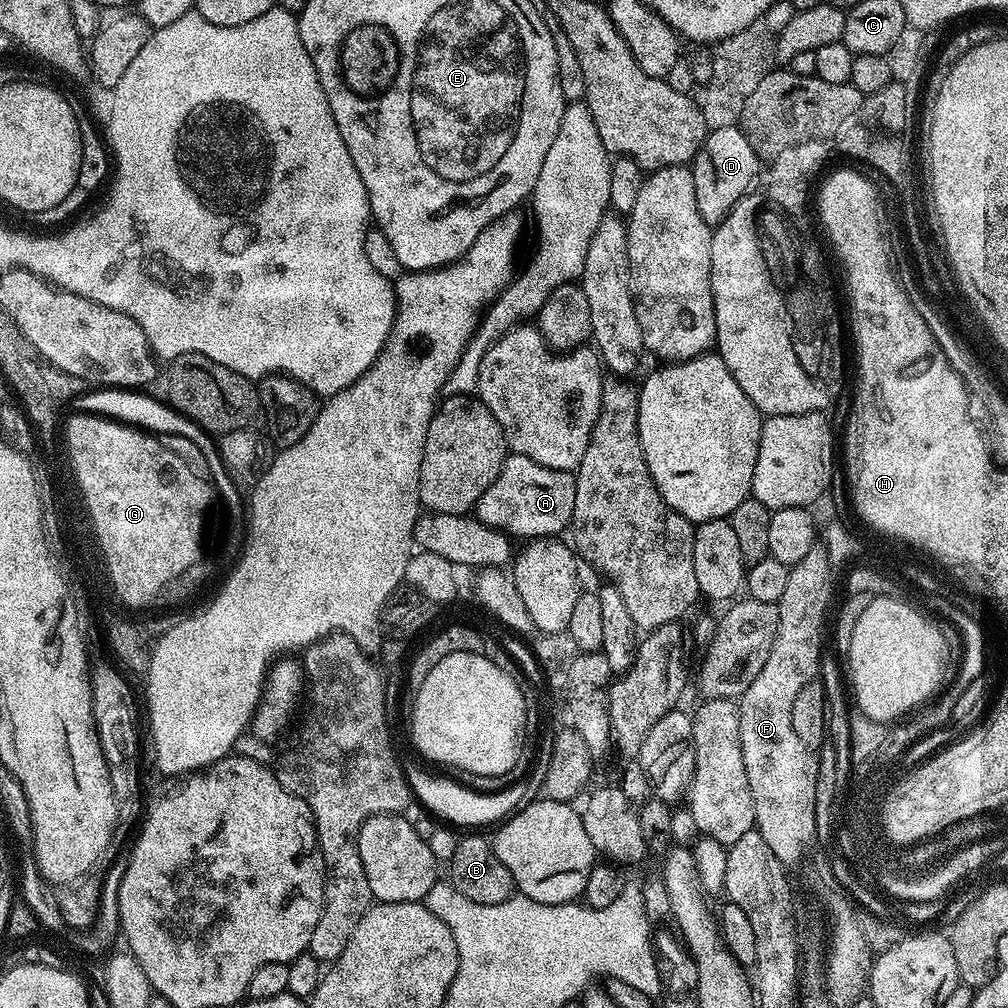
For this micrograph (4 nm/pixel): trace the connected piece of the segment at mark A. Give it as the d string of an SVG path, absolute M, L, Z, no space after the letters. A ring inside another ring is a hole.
M509 454L504 458L498 478L494 478L494 482L486 486L486 494L478 498L474 516L512 538L556 538L563 528L565 531L571 525L575 489L576 478L572 472L553 470L525 456Z

